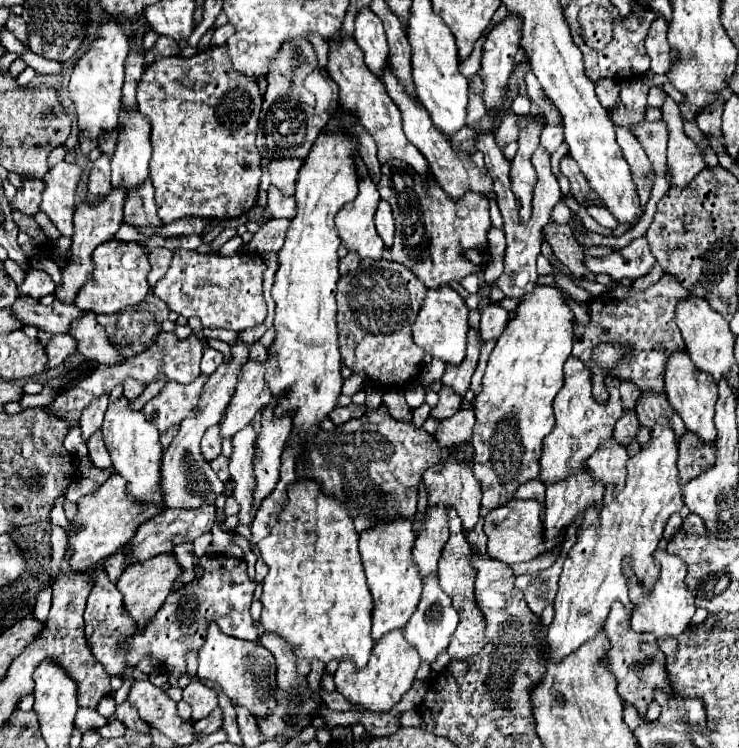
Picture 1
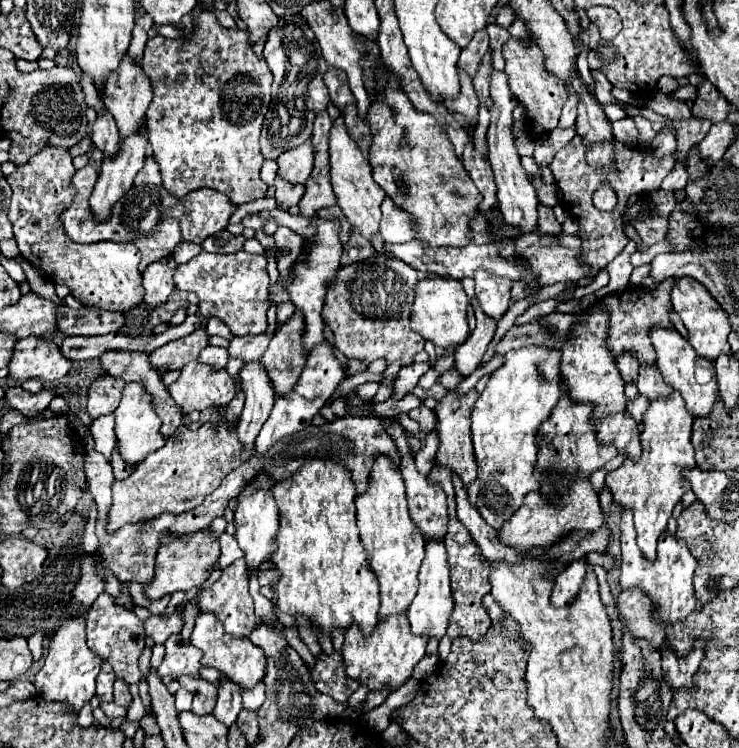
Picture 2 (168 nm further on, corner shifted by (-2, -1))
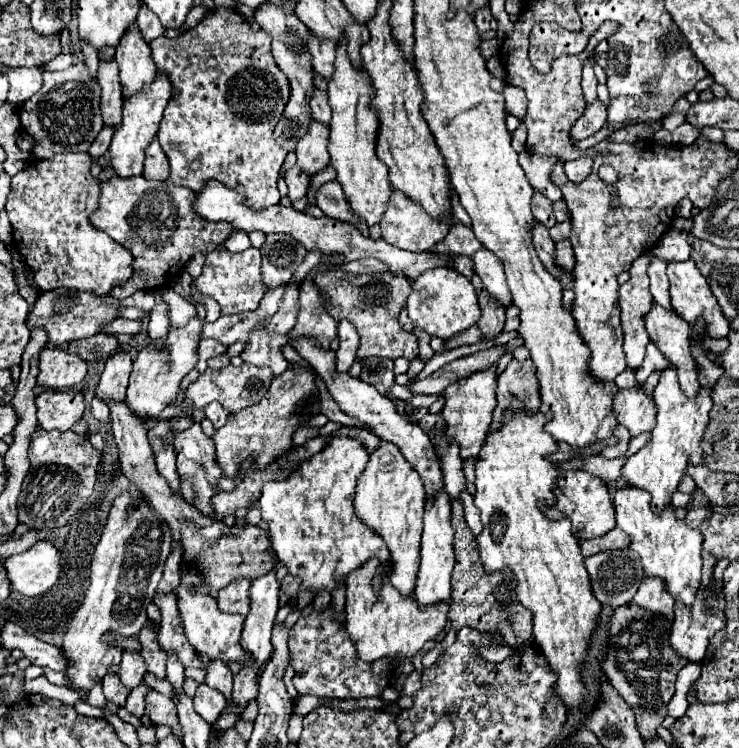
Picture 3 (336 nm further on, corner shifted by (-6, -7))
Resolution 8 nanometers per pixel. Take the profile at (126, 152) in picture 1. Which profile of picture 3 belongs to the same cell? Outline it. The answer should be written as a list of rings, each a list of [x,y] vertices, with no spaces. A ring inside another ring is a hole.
[[[132,24],[132,32],[124,36],[120,48],[116,48],[116,58],[120,68],[120,84],[124,92],[124,100],[138,94],[144,86],[148,86],[156,76],[156,66],[150,56],[150,46],[140,40],[140,32],[136,32],[136,24]]]

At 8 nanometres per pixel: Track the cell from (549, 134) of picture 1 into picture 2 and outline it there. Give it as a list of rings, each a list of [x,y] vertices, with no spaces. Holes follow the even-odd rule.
[[[568,98],[564,108],[562,108],[562,118],[560,118],[560,128],[570,128],[576,122],[576,98]]]

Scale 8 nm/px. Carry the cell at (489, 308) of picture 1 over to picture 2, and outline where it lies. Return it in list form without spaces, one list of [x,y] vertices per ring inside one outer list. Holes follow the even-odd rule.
[[[476,270],[474,282],[476,282],[476,298],[482,306],[482,310],[490,318],[500,320],[510,304],[512,280],[488,274],[486,270]]]

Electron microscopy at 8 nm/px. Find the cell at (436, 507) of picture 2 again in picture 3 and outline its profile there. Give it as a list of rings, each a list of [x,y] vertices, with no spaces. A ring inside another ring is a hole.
[[[300,340],[300,344],[296,344],[296,352],[308,360],[314,370],[322,376],[322,380],[326,382],[328,386],[328,392],[332,394],[332,398],[338,402],[340,410],[360,422],[364,422],[366,426],[372,428],[372,432],[386,440],[386,442],[392,442],[400,448],[400,452],[404,454],[404,458],[408,460],[408,464],[420,474],[420,478],[424,480],[424,490],[426,490],[426,500],[432,500],[444,486],[444,480],[442,480],[442,470],[440,470],[440,464],[438,464],[438,458],[436,458],[436,452],[434,452],[434,446],[430,442],[430,438],[424,434],[424,430],[418,426],[418,424],[412,424],[408,420],[404,420],[396,406],[392,404],[392,400],[388,400],[386,396],[382,396],[372,384],[364,384],[362,380],[358,378],[352,378],[348,374],[338,374],[334,370],[334,352],[328,350],[320,350],[316,348],[316,344],[312,344],[312,340]]]

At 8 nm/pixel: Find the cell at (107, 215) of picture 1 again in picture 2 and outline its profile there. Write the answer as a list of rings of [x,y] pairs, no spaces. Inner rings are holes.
[[[130,134],[120,144],[116,158],[104,158],[100,178],[90,196],[92,212],[98,220],[106,220],[114,202],[118,202],[134,184],[134,176],[144,166],[148,136]]]

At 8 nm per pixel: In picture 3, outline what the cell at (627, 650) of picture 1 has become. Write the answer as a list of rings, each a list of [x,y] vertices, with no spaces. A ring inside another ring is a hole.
[[[644,578],[638,592],[632,598],[632,604],[652,612],[652,614],[660,614],[666,620],[672,620],[672,612],[674,612],[674,600],[672,596],[668,596],[668,592],[664,592],[664,586],[660,584],[660,580],[652,580],[652,578]]]

